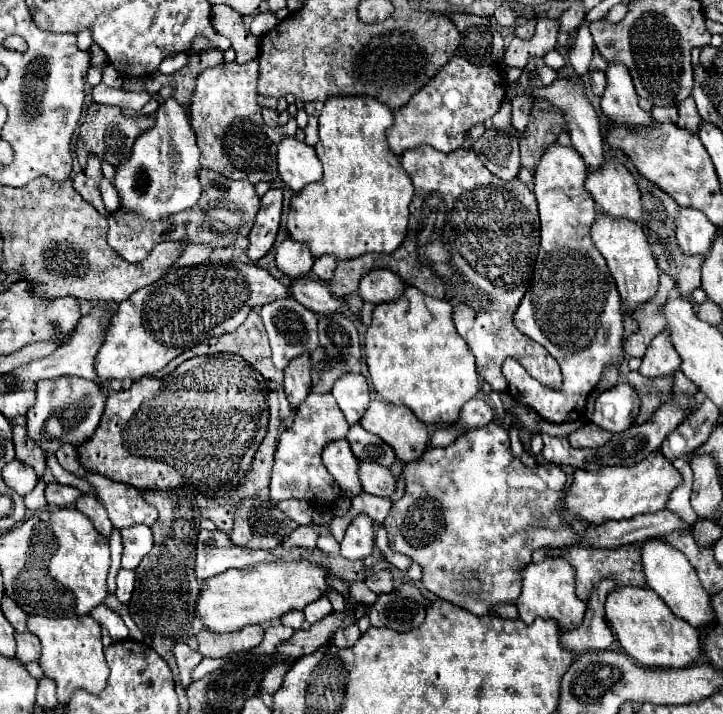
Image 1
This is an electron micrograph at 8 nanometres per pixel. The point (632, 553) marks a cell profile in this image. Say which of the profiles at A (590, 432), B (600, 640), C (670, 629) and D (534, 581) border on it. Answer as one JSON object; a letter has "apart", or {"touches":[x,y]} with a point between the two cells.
{"A":"apart","B":{"touches":[598,583]},"C":{"touches":[632,586]},"D":{"touches":[574,580]}}

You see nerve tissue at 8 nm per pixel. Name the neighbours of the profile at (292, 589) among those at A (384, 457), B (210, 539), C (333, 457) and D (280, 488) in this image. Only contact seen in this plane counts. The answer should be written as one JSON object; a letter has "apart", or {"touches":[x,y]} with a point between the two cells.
{"A":"apart","B":{"touches":[238,568]},"C":"apart","D":"apart"}

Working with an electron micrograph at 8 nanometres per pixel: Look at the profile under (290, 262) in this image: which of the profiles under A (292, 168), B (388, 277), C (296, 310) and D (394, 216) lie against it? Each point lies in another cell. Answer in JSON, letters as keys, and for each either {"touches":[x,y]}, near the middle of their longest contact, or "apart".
{"A":"apart","B":"apart","C":"apart","D":{"touches":[303,243]}}

